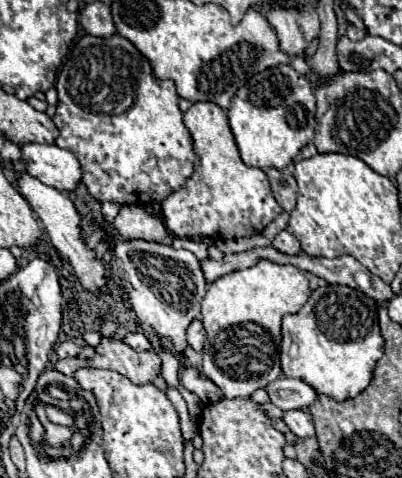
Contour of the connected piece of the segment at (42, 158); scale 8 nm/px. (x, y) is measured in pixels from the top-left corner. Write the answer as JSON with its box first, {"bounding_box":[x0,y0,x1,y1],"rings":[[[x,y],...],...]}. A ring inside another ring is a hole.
{"bounding_box":[20,144,82,192],"rings":[[[22,144],[20,148],[28,172],[40,178],[40,182],[68,192],[74,192],[82,184],[82,166],[72,152],[56,144]]]}

